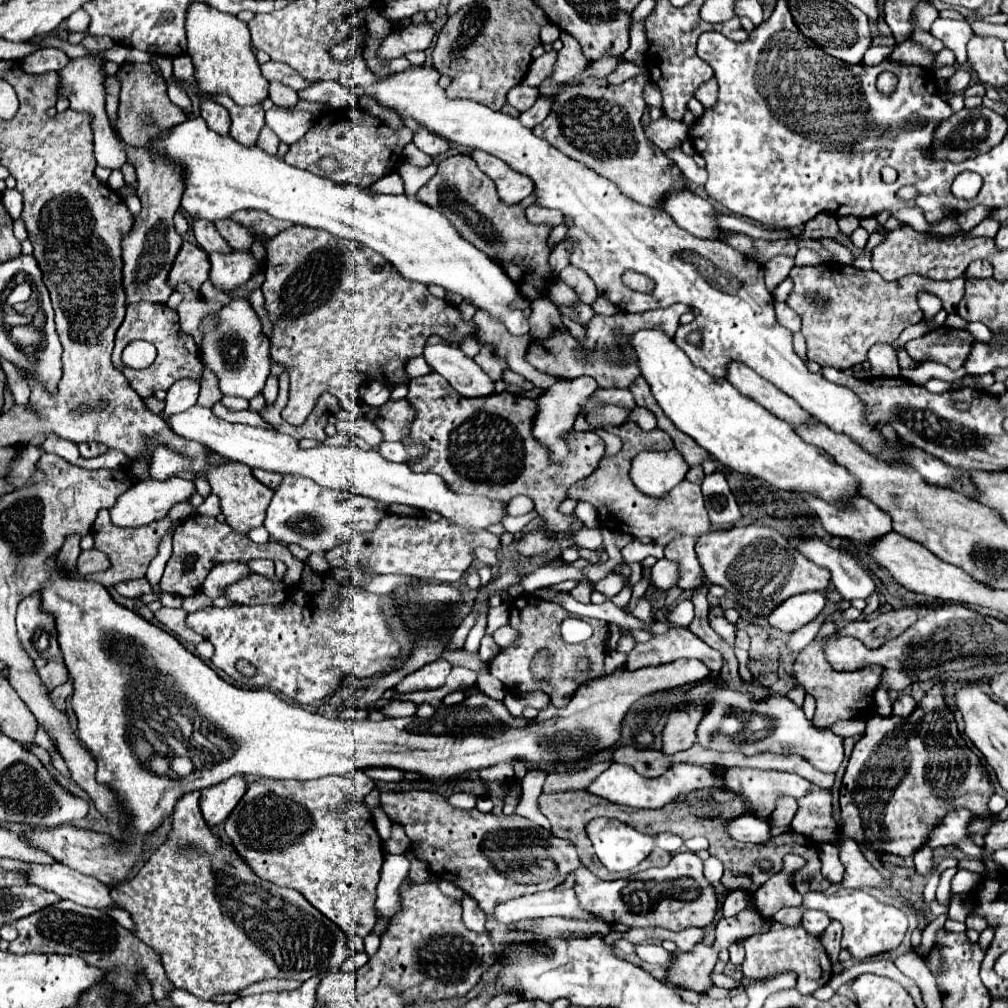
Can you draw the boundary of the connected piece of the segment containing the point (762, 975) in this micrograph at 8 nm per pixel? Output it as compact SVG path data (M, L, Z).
M782 927L782 929L770 929L768 933L760 933L754 937L748 937L742 941L742 947L745 949L744 977L746 979L770 979L778 973L792 971L796 973L796 991L802 995L812 995L816 989L824 987L830 977L832 977L832 963L820 943L818 937L810 937L802 927Z

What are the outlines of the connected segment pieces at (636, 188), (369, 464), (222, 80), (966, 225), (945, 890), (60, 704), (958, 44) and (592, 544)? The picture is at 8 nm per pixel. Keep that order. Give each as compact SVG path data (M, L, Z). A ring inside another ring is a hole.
M640 73L620 85L610 85L606 79L586 79L578 85L564 85L552 79L540 83L540 95L550 95L550 115L534 127L534 135L554 145L574 161L582 161L598 175L614 181L626 197L640 205L658 207L660 197L674 185L686 187L676 171L676 163L658 149L646 133L642 133L642 113L646 109L644 87L650 81L646 73Z
M194 405L182 413L174 415L164 415L160 413L166 421L166 425L178 433L180 437L198 441L212 451L216 451L222 457L240 461L248 465L250 469L264 469L280 475L298 475L298 477L308 477L320 487L326 489L346 489L356 495L366 495L372 499L380 499L386 503L402 503L410 505L416 509L426 509L426 511L438 511L442 517L456 521L458 525L466 529L486 529L492 523L498 523L502 515L506 515L506 507L500 501L492 501L486 497L476 497L476 495L456 495L452 493L442 477L434 473L414 473L410 471L408 465L404 463L392 463L386 461L376 449L360 449L360 447L326 447L318 445L314 449L300 449L298 441L290 435L282 435L278 431L266 431L260 427L250 427L250 425L240 425L240 423L228 423L212 413L212 409Z
M194 3L186 13L188 55L196 65L198 87L204 93L230 95L236 105L256 105L268 97L268 81L260 73L248 23L236 15L222 13L210 5Z
M976 207L976 209L968 211L968 213L962 213L962 215L958 217L958 221L960 221L962 229L968 231L968 229L976 227L976 225L978 225L982 219L986 219L988 215L990 215L990 209L988 209L988 207Z
M952 867L952 869L946 869L944 873L942 873L942 877L940 877L940 883L938 883L938 889L936 889L936 899L942 903L942 905L950 905L950 897L952 897L952 893L950 893L950 879L956 875L956 867Z
M70 681L64 683L62 687L56 687L56 689L50 693L50 701L52 701L52 705L54 705L58 711L64 713L64 701L66 701L68 695L72 695L72 683L70 683Z
M936 19L930 27L930 33L944 41L948 49L956 53L956 63L960 67L966 65L966 45L970 37L974 37L970 25L966 21L952 21L952 19Z
M578 529L576 531L576 545L584 547L584 549L592 549L596 551L600 545L602 545L602 535L600 535L600 529Z

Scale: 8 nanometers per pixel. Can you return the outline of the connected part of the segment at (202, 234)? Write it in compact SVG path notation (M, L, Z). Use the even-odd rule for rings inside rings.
M194 219L192 221L192 231L194 231L194 237L196 237L198 245L206 253L212 253L212 251L230 253L232 251L232 247L218 235L218 231L214 229L214 225L210 221L198 221L198 219Z

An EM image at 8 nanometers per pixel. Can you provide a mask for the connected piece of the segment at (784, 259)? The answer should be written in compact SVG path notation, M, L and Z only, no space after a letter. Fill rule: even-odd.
M776 255L772 257L766 265L764 265L764 273L766 273L766 287L772 293L774 287L790 273L790 269L794 267L794 257L788 255Z

